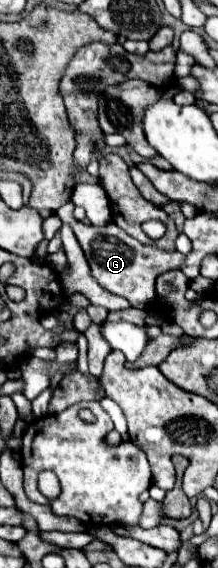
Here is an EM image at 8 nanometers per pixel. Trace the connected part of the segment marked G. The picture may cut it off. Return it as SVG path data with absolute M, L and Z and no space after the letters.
M65 203L57 215L61 217L63 223L69 223L79 239L79 245L87 257L87 263L91 267L91 275L93 279L97 279L97 283L115 293L125 297L127 301L131 301L133 307L137 309L151 309L155 307L155 281L161 273L167 273L171 269L177 269L185 255L177 253L177 251L161 251L159 247L149 247L139 243L137 239L133 239L131 235L127 235L121 227L117 227L115 223L103 225L103 227L95 227L91 223L83 223L77 221L73 217L73 203Z

